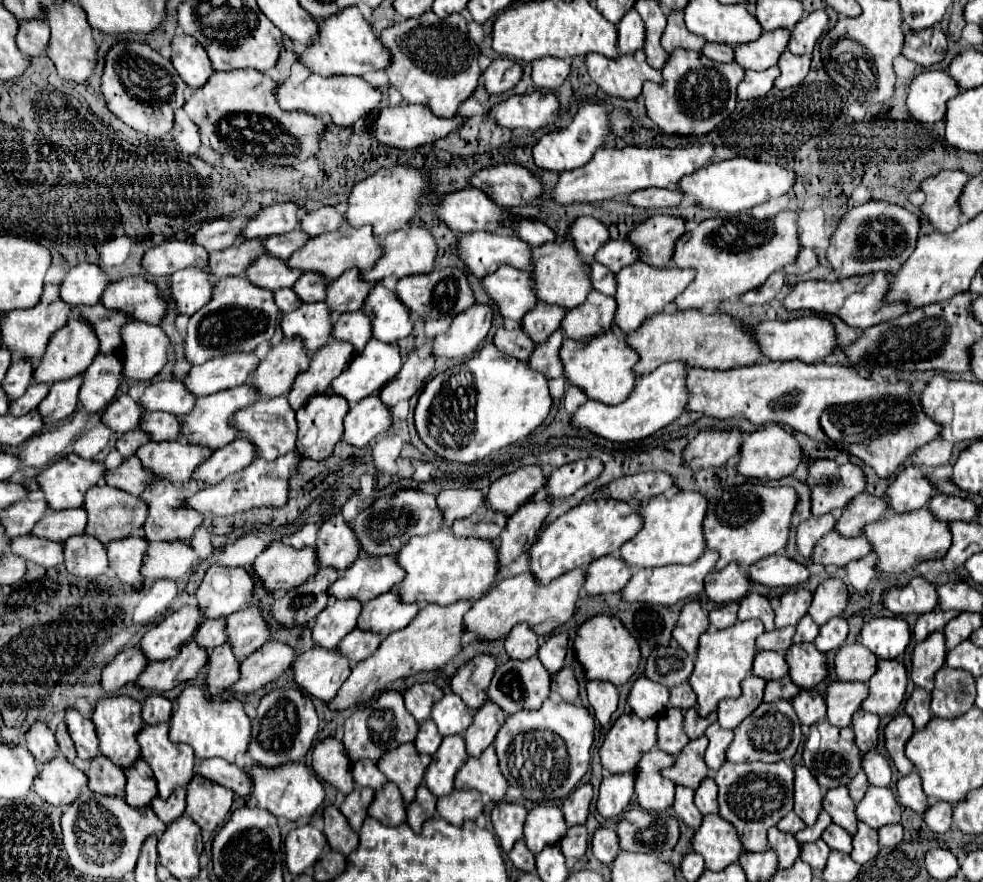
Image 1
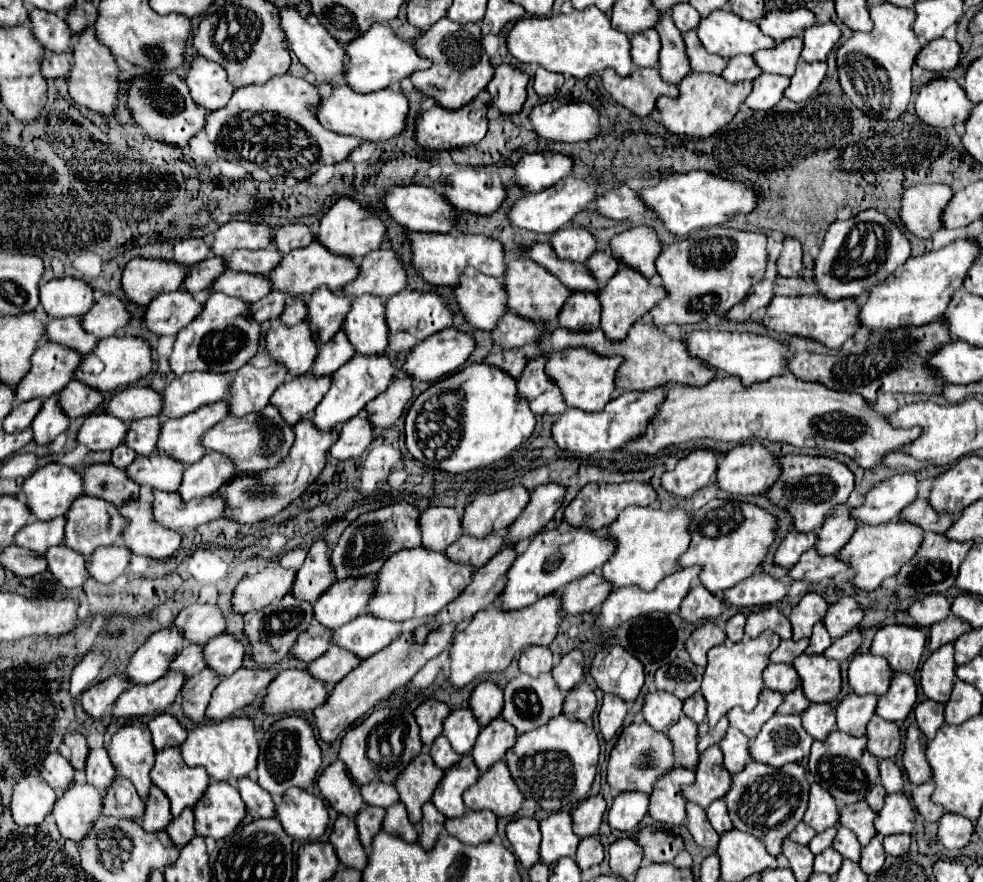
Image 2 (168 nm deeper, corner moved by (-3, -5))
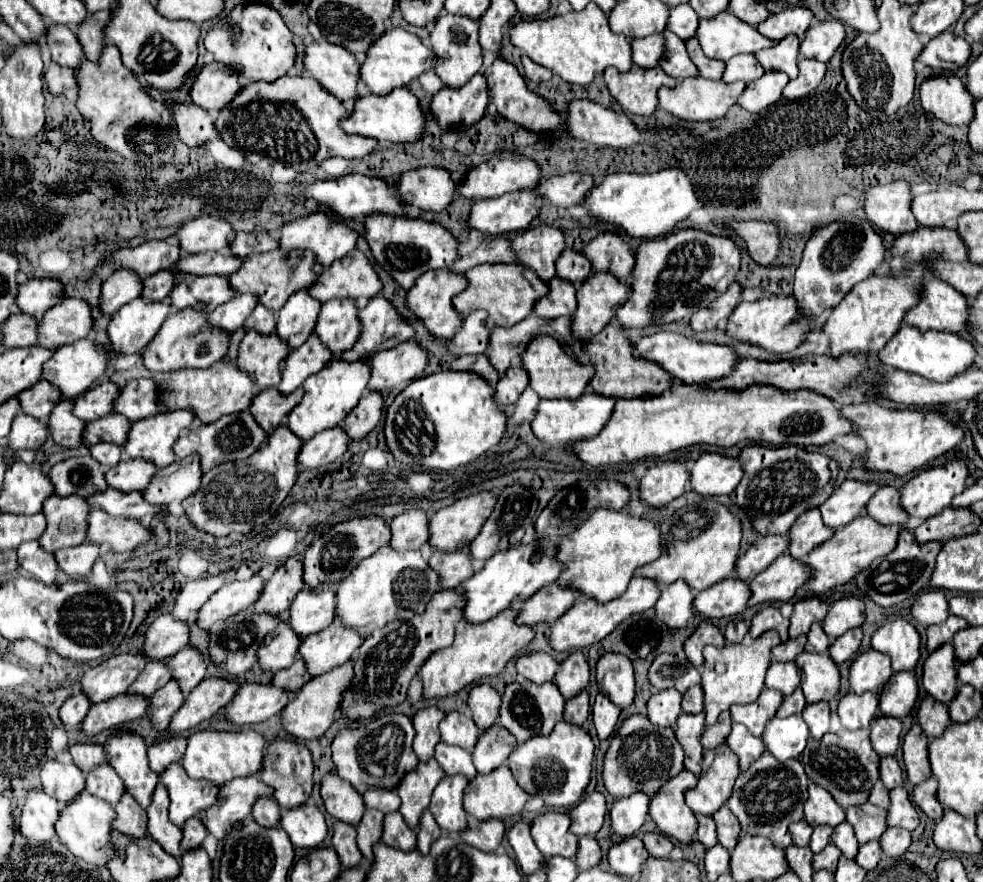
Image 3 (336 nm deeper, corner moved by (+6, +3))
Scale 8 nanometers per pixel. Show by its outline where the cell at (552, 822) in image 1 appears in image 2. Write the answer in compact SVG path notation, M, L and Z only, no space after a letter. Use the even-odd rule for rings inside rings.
M560 810L540 820L540 830L542 830L540 856L544 864L550 866L564 856L570 856L570 858L576 856L580 838L572 832L572 816L568 812Z

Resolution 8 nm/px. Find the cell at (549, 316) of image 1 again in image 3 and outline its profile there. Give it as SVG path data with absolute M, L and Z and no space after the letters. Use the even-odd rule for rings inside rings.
M481 310L465 316L463 326L449 340L449 350L455 356L485 354L489 350L489 336L491 336L491 330L487 328L485 320L487 320L487 312L481 312Z

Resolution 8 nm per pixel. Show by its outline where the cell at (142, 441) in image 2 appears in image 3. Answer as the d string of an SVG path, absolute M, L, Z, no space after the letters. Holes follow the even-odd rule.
M117 412L101 420L93 420L87 424L85 446L93 446L97 442L113 442L117 446L123 446L129 436L129 428L129 420L125 420L125 416L117 416Z

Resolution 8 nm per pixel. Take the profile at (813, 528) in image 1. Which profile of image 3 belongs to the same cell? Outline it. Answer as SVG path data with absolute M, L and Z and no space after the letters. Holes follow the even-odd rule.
M759 536L745 556L737 560L737 576L747 580L755 572L765 570L777 556L789 548L789 536Z

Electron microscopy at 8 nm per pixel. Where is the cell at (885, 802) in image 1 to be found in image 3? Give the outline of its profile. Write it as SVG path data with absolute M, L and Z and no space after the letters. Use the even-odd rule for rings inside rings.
M903 786L889 790L889 810L887 810L887 826L899 826L905 830L915 830L919 824L919 814L909 798L909 792Z

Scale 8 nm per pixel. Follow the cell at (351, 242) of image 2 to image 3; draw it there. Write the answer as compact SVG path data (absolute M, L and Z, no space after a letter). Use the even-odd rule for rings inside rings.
M313 212L313 214L307 214L303 218L297 218L289 224L285 224L279 242L285 252L289 252L293 248L311 250L311 252L315 252L317 262L321 266L329 266L333 260L339 260L341 256L351 252L357 246L357 238L359 238L359 232L355 232L347 224L339 222L331 212Z

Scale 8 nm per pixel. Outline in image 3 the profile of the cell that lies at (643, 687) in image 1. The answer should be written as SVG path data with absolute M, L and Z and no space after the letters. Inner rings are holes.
M661 690L647 700L647 718L657 726L673 726L681 714L681 694Z

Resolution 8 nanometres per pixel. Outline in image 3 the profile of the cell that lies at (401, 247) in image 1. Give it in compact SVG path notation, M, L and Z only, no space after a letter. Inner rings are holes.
M355 248L349 256L343 256L325 268L315 286L309 288L309 294L319 302L327 302L331 298L373 298L381 290L383 284L379 274L365 254Z

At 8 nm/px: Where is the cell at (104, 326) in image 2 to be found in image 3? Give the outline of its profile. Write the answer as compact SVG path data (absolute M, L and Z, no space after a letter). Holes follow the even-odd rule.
M65 298L47 310L39 322L39 346L57 348L87 338L93 332L93 308L87 300Z

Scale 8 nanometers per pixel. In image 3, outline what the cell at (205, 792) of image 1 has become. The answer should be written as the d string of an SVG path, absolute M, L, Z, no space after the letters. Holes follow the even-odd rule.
M257 774L231 780L229 784L223 784L219 788L217 804L213 808L205 808L199 820L217 840L221 840L235 822L241 822L251 814L255 798L271 796L271 792L273 790L265 786Z

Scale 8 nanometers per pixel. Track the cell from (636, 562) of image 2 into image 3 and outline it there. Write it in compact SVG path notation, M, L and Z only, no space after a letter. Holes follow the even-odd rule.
M611 508L593 512L593 516L589 516L589 520L581 528L571 532L569 536L559 538L557 542L561 548L557 558L565 564L565 570L557 578L557 584L581 590L587 596L597 598L599 602L621 596L635 570L647 562L657 560L657 556L661 556L663 552L659 524L647 518L635 518L627 510L613 512Z

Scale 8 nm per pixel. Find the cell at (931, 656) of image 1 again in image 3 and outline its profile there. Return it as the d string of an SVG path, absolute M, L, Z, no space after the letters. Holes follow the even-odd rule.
M943 644L923 662L923 688L935 700L949 704L957 692L957 660L951 644Z

